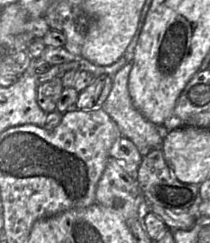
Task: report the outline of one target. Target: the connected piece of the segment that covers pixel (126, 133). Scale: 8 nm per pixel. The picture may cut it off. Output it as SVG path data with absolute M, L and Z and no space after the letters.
M127 62L112 76L112 88L102 108L118 125L121 136L130 139L135 144L142 157L144 157L151 150L161 148L164 131L163 126L153 124L135 108L128 90L128 80L131 69L132 62Z

